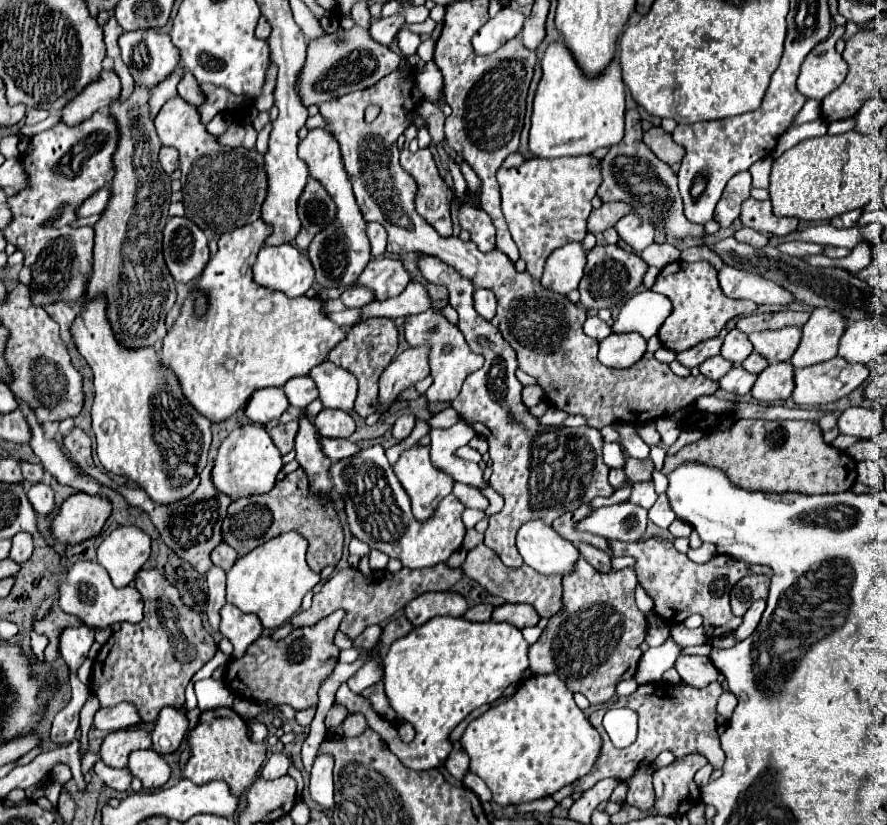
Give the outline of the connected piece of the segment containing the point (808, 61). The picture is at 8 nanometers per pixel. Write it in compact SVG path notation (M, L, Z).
M836 27L832 37L818 43L812 53L802 63L802 71L798 77L798 91L808 99L824 99L832 93L846 77L848 65L840 53L836 53L834 45L842 37L844 27Z

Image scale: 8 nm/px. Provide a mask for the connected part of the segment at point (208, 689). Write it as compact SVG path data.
M218 679L196 681L196 695L198 695L200 711L234 705L234 693L226 687L224 681L218 681Z

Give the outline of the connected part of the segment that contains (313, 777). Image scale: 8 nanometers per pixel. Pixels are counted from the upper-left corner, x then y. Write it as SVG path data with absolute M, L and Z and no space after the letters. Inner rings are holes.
M318 753L310 771L310 795L324 809L334 807L332 769L334 769L334 757L330 757L330 753Z

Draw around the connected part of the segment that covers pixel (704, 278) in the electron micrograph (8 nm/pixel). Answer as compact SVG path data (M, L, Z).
M674 261L674 263L666 265L660 271L660 275L656 277L656 283L652 285L652 291L660 293L660 295L666 295L674 305L670 317L664 321L664 325L658 331L662 347L666 347L674 353L692 349L694 345L716 337L732 317L752 315L758 307L752 301L728 299L718 285L716 269L706 261L700 261L700 263Z

